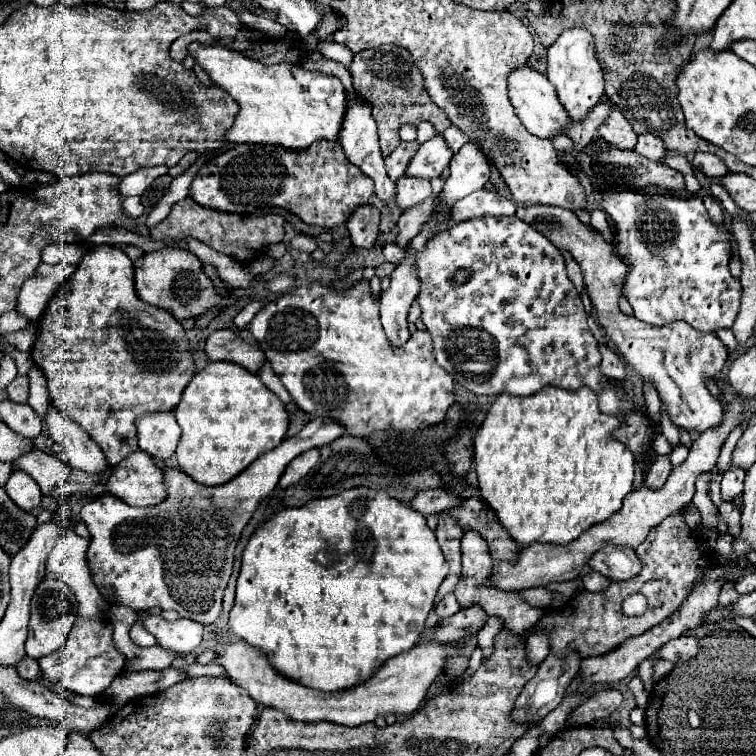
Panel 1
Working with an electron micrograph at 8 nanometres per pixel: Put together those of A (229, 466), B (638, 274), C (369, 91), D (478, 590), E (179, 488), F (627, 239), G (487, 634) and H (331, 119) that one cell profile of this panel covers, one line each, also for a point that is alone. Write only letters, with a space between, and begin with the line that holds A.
A
B F
C
D
E
G
H

